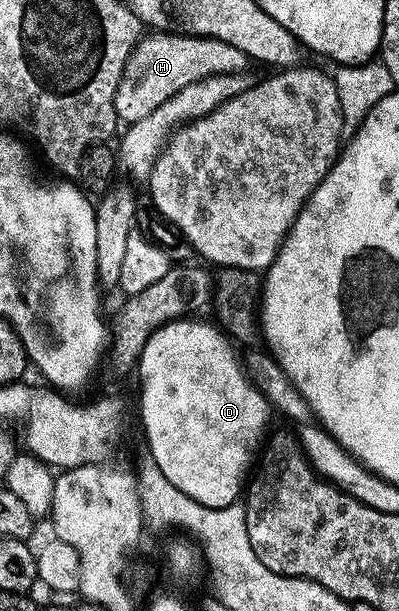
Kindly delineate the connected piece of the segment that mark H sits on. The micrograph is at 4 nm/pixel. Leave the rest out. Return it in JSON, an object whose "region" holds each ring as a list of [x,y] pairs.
{"region":[[[157,30],[142,35],[127,61],[126,72],[114,97],[114,110],[124,125],[143,120],[188,84],[210,75],[239,74],[249,66],[247,54],[241,52],[241,48],[233,48],[233,44],[192,34],[181,37],[161,33]]]}

